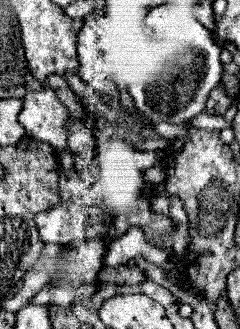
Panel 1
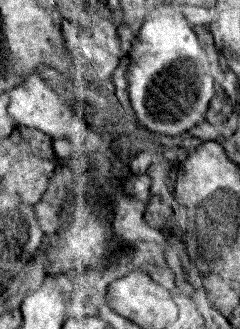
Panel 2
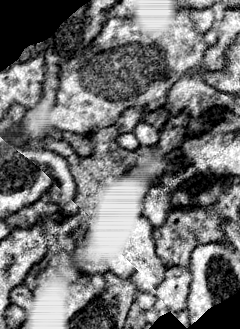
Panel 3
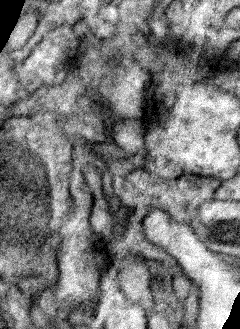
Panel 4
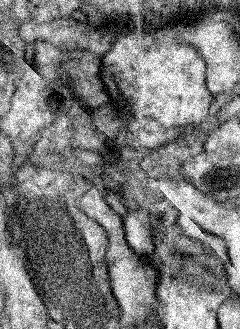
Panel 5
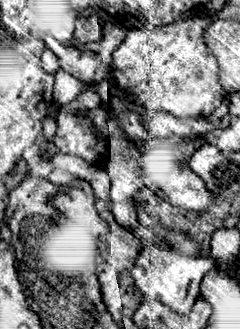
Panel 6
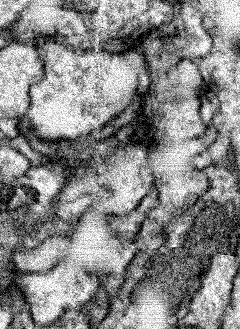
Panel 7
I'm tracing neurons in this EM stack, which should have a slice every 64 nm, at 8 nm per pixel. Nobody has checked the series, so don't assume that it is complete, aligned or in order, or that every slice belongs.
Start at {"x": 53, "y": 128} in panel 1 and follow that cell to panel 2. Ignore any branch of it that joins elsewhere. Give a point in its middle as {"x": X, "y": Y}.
{"x": 34, "y": 104}

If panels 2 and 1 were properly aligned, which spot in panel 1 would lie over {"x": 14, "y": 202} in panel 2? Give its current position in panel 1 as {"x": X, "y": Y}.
{"x": 16, "y": 211}

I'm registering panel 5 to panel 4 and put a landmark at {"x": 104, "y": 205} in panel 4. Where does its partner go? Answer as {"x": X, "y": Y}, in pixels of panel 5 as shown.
{"x": 134, "y": 220}

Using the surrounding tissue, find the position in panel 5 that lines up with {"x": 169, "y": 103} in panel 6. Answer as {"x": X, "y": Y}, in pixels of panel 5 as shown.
{"x": 157, "y": 110}

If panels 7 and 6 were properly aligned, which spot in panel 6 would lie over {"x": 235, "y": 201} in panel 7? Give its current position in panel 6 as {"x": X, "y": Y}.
{"x": 18, "y": 216}

